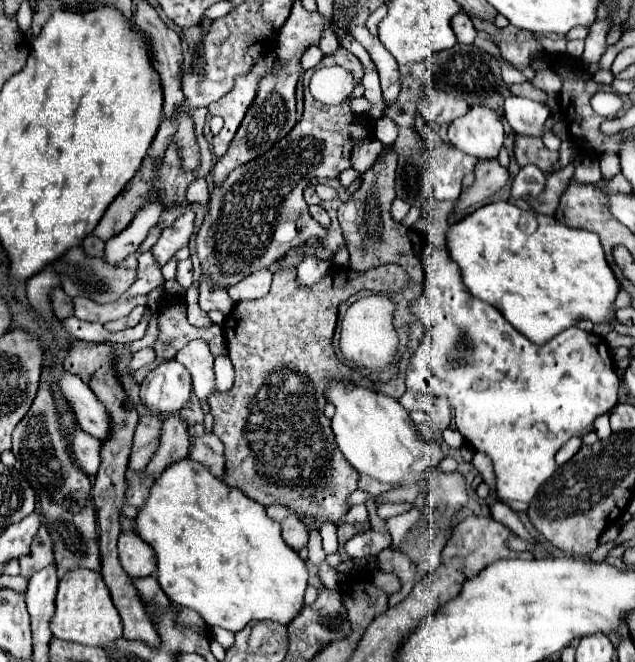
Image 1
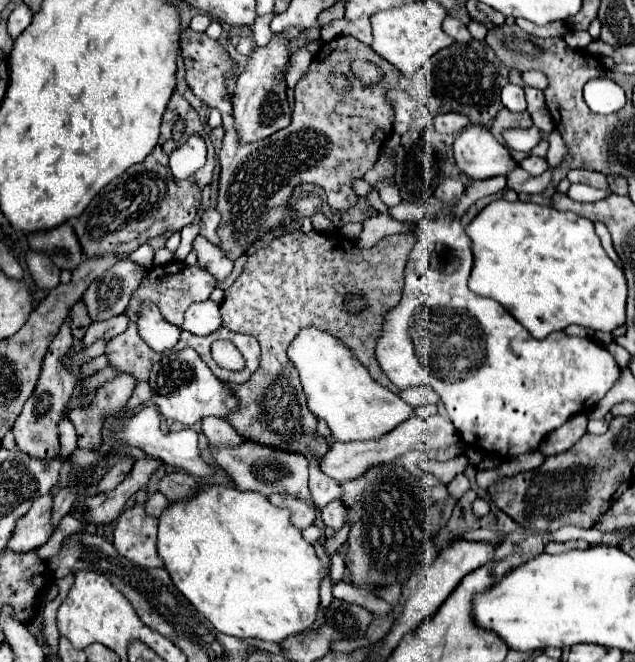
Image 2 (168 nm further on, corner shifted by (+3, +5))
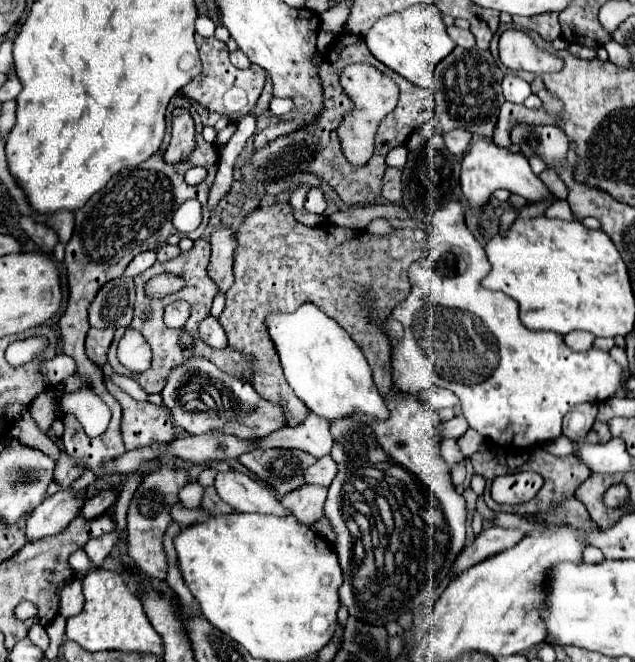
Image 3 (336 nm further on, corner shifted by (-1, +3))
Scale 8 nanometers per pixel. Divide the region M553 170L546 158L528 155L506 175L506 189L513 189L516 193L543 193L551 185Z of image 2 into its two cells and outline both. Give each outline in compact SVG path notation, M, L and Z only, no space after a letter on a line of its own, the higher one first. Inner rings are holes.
M528 155L523 159L518 167L523 168L531 176L539 176L548 168L546 158L540 158L538 155Z
M515 167L506 175L506 189L513 189L516 193L543 193L551 185L554 167L548 168L539 176L531 176L523 168Z

